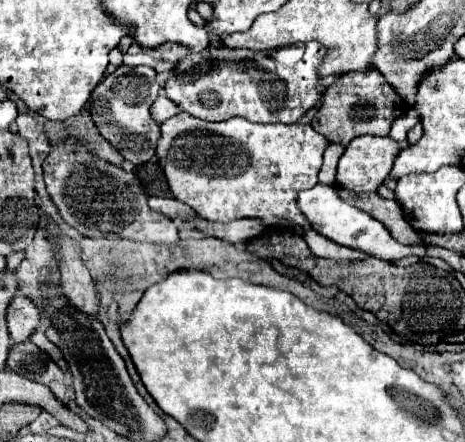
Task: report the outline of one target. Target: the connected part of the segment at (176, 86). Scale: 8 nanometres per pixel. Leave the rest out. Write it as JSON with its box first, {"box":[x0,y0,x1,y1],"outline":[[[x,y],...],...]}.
{"box":[164,41,326,123],"outline":[[[310,41],[304,45],[302,61],[296,65],[276,63],[272,51],[258,53],[254,63],[254,51],[228,49],[212,43],[200,53],[188,53],[172,71],[164,91],[178,107],[182,107],[182,111],[204,121],[244,117],[252,123],[298,123],[300,117],[322,97],[314,87],[320,81],[316,71],[324,53],[326,51],[320,43]]]}

